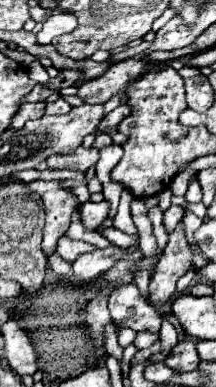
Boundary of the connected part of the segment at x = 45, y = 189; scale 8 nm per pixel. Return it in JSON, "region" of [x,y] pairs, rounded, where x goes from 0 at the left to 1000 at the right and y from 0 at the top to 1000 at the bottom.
{"region":[[[139,470],[130,475],[148,496],[167,496],[204,532],[213,532],[213,584],[204,584],[204,625],[194,625],[194,646],[204,656],[241,656],[259,651],[259,625],[278,610],[306,605],[315,584],[324,584],[324,558],[333,543],[370,532],[361,512],[343,501],[324,501],[315,491],[287,486],[287,470]]]}

